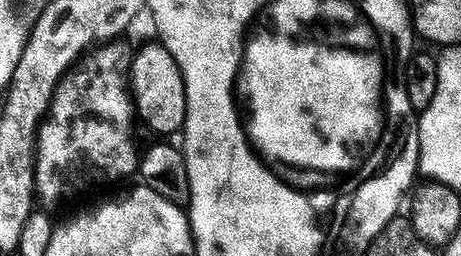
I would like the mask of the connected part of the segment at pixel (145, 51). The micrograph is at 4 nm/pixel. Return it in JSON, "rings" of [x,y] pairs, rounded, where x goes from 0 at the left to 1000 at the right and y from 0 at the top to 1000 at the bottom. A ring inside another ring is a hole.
{"rings":[[[332,164],[293,191],[282,285],[286,402],[295,410],[302,480],[312,480],[330,516],[349,516],[349,535],[364,539],[371,516],[388,520],[403,461],[403,336],[386,242],[360,195],[354,172]]]}

